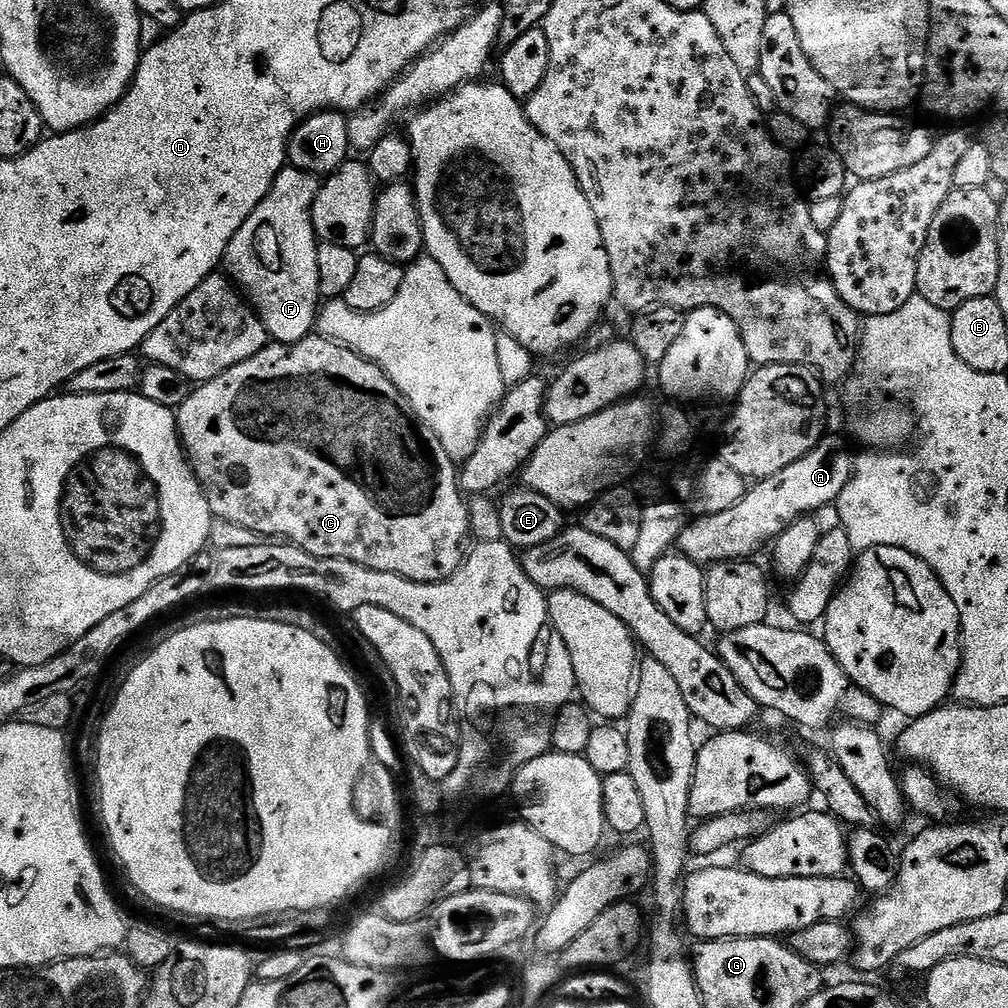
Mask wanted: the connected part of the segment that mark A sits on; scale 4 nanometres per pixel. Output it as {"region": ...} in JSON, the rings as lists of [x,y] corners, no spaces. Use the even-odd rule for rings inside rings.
{"region":[[[826,434],[806,458],[798,458],[798,462],[786,466],[786,470],[778,470],[778,474],[770,474],[770,478],[753,483],[730,510],[689,519],[678,541],[679,555],[701,566],[755,557],[755,552],[763,544],[768,546],[775,542],[790,522],[835,504],[842,490],[846,490],[846,482],[852,480],[854,469],[854,452],[848,449],[847,442],[840,436]]]}

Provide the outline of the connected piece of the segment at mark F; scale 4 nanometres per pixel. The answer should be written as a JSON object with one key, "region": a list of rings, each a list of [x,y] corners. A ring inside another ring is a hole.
{"region":[[[285,166],[276,176],[266,198],[251,212],[250,218],[239,228],[225,252],[224,266],[228,268],[229,277],[243,292],[275,343],[296,344],[311,335],[315,327],[321,295],[318,286],[318,241],[313,230],[312,210],[319,185],[317,177]]]}

